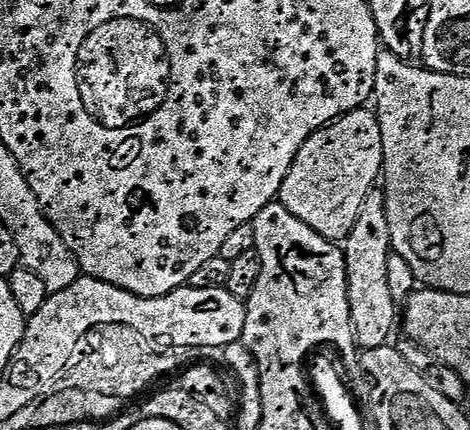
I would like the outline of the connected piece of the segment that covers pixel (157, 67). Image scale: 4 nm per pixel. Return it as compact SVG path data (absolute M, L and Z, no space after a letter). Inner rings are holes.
M112 16L102 20L90 28L82 36L78 48L72 50L72 60L58 62L58 66L70 66L76 104L82 114L86 114L90 122L102 130L140 128L152 120L152 116L146 114L152 110L162 110L170 98L174 86L170 46L162 46L156 34L136 16ZM162 48L166 48L166 54L162 54Z

